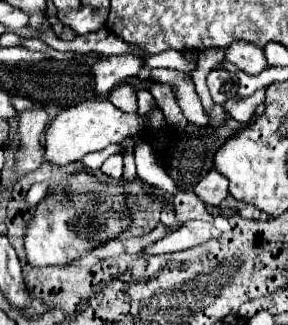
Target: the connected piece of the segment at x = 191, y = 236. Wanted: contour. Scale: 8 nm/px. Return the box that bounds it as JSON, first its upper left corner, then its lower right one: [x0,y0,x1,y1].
[147,220,219,254]

